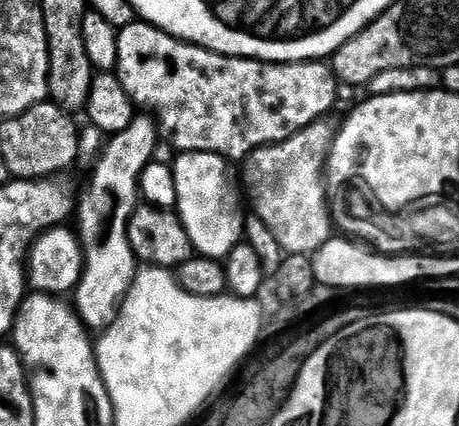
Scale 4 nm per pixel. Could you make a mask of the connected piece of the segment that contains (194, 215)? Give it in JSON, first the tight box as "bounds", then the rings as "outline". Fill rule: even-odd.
{"bounds":[171,151,245,260],"outline":[[[184,151],[175,158],[171,165],[176,193],[175,209],[188,239],[200,256],[224,260],[245,235],[243,197],[240,186],[236,186],[231,177],[230,162],[222,155],[206,151]]]}

